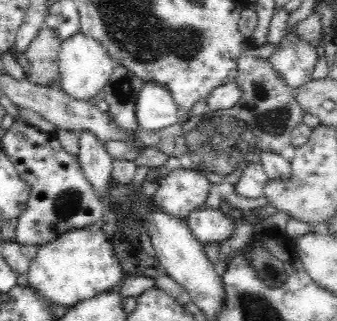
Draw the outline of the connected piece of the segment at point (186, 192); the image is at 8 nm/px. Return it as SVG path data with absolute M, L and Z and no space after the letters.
M184 167L172 169L161 178L159 188L151 198L158 209L168 211L185 220L192 209L202 208L212 182L202 171Z

